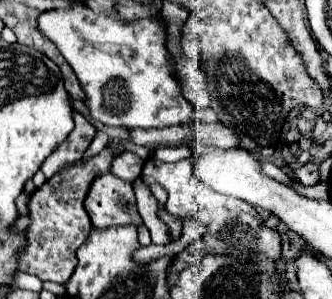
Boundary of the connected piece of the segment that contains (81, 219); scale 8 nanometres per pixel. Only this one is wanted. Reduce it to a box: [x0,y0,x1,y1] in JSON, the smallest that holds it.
[19,149,115,283]

